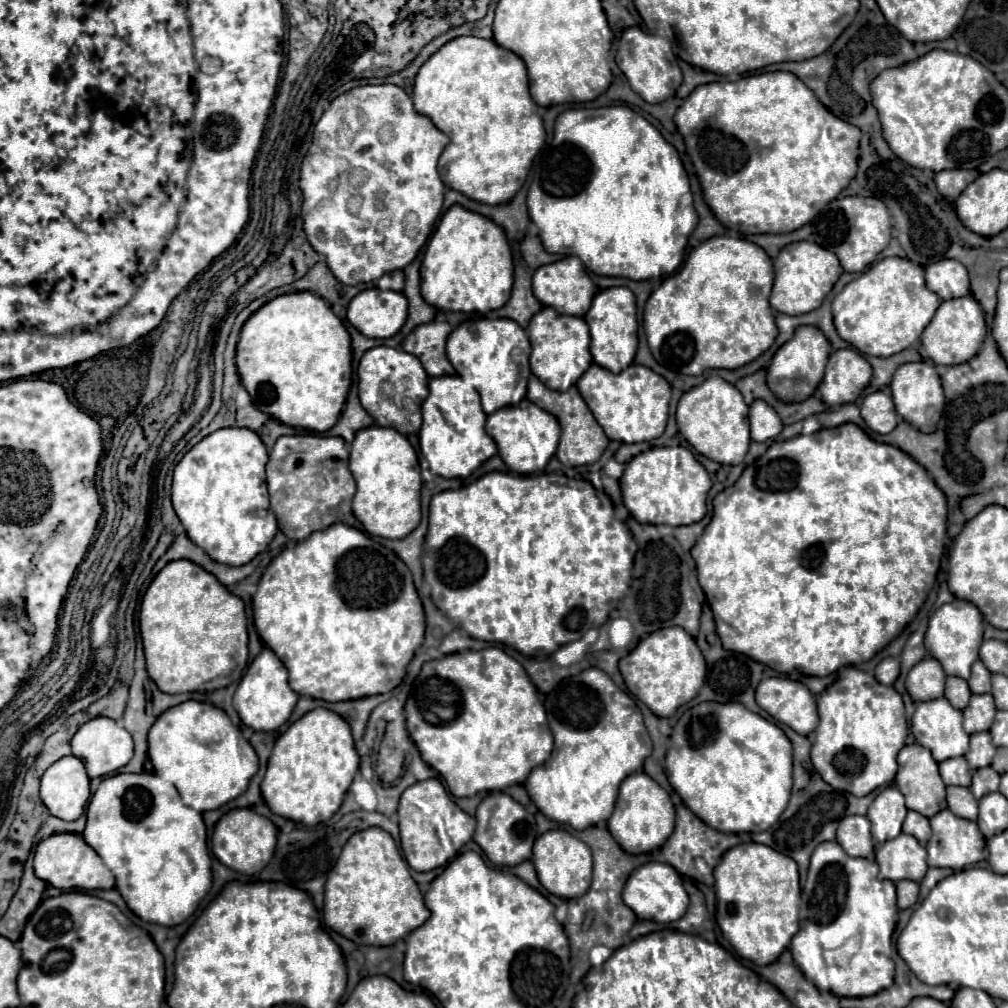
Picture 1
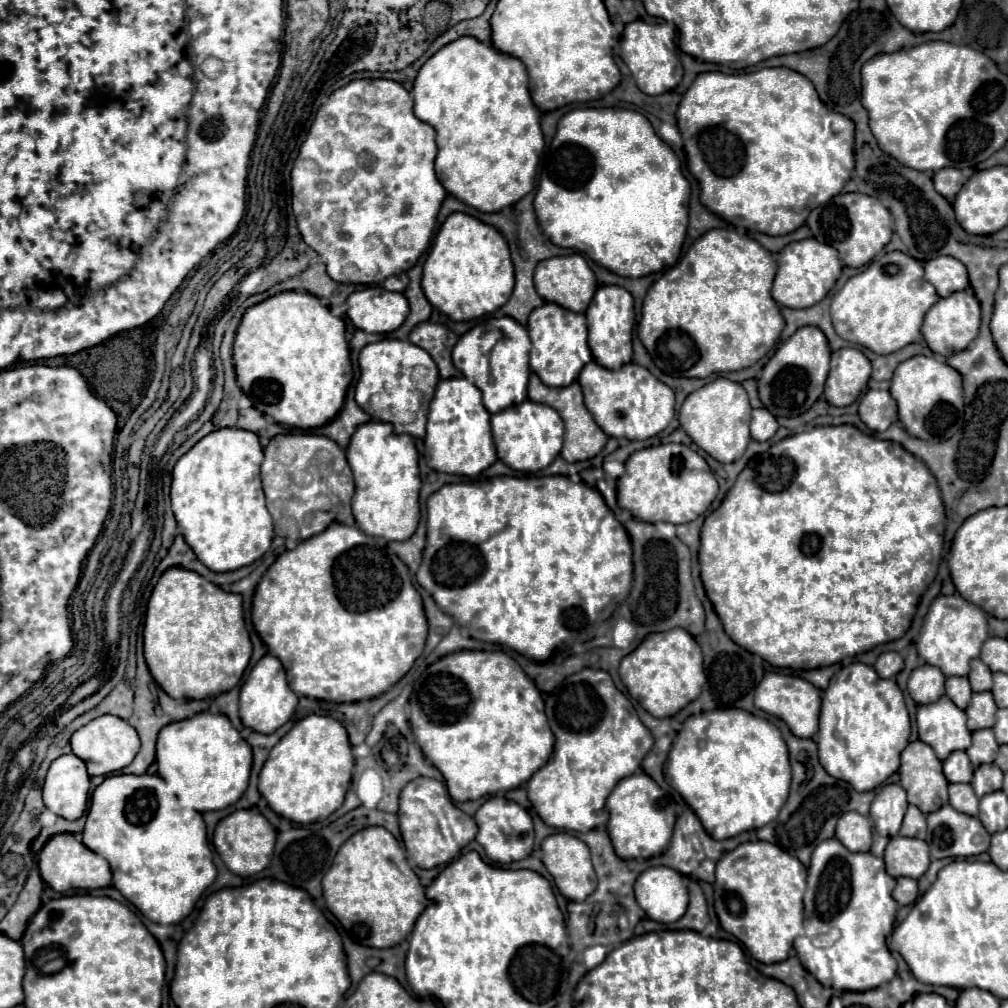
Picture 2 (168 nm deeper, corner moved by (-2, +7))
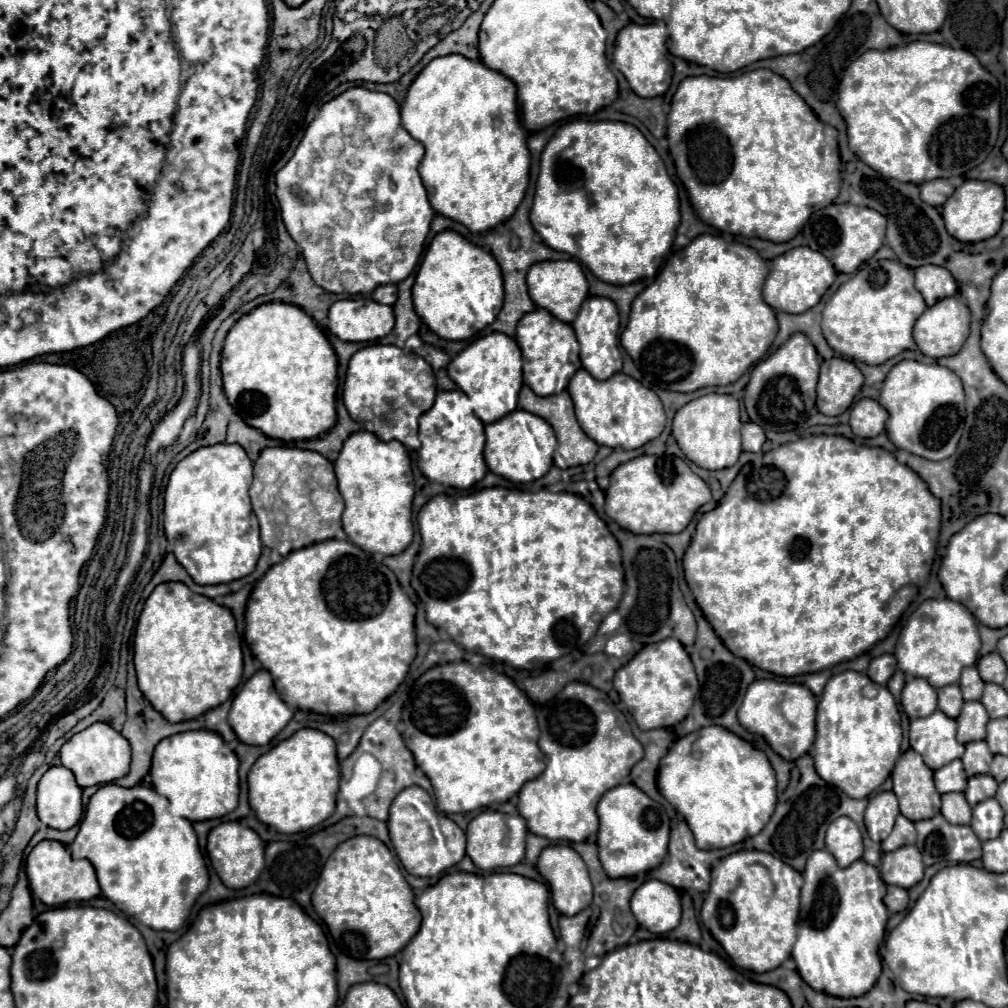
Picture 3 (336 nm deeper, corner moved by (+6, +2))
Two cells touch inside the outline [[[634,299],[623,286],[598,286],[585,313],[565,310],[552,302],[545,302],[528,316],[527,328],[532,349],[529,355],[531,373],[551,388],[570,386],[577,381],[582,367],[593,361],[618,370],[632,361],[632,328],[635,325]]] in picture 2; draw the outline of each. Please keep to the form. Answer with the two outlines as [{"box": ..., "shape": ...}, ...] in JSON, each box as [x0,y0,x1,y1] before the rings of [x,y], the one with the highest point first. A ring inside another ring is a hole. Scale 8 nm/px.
[{"box":[585,285,634,370],"shape":[[[602,285],[597,287],[596,293],[585,311],[588,327],[587,344],[593,362],[608,370],[618,370],[624,364],[632,361],[634,312],[633,296],[623,286]]]},{"box":[525,302,593,386],"shape":[[[545,302],[532,310],[525,327],[532,341],[529,355],[531,373],[537,374],[546,386],[570,386],[572,382],[577,381],[582,367],[593,361],[587,344],[588,327],[585,313],[578,314],[552,302]]]}]

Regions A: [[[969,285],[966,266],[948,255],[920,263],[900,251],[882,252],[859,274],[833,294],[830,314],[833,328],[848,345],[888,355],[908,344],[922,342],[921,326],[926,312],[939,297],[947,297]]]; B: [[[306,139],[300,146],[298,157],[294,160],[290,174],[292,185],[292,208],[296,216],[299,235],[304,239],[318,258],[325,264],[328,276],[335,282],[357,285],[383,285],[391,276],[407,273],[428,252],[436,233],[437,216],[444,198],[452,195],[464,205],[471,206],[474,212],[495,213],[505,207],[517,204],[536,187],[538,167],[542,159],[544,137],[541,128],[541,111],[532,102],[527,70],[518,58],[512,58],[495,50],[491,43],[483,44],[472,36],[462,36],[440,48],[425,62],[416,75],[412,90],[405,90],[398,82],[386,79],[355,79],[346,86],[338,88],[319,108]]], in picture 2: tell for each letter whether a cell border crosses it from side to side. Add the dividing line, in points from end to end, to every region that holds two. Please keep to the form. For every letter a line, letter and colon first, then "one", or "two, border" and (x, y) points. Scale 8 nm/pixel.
A: two, border (923, 263), (923, 277), (933, 287), (938, 297)
B: two, border (411, 91), (413, 113), (435, 132), (434, 172), (447, 194)

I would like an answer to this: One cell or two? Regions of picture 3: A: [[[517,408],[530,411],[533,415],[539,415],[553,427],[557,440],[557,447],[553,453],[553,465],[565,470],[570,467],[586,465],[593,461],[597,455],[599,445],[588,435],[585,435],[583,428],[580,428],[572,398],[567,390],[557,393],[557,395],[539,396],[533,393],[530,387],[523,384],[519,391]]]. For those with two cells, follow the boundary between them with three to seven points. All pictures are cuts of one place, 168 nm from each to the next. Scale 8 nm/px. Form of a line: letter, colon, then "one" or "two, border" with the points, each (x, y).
A: one

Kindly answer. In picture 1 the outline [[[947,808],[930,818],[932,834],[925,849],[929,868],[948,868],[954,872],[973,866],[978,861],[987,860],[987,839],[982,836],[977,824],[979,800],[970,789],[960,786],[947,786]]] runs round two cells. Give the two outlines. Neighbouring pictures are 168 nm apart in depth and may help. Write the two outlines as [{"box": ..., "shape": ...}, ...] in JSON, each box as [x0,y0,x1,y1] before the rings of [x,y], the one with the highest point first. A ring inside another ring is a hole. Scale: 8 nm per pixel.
[{"box":[947,786,979,822],"shape":[[[947,786],[947,808],[950,812],[962,819],[977,822],[979,813],[979,800],[970,789],[960,786]]]},{"box":[925,808,987,872],"shape":[[[946,808],[930,818],[930,825],[932,834],[925,846],[929,868],[948,868],[959,872],[978,861],[987,860],[987,839],[982,836],[977,822],[962,819]]]}]

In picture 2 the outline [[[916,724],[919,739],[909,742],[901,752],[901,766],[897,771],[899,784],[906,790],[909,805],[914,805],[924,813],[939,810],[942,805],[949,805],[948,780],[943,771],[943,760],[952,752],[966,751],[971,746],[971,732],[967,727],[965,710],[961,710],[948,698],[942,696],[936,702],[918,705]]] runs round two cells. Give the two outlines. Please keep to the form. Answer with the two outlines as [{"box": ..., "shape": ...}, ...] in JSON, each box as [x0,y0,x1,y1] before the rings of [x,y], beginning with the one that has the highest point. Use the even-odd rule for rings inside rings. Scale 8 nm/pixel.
[{"box":[916,696,971,762],"shape":[[[948,696],[918,705],[916,724],[919,740],[931,746],[942,762],[952,752],[966,751],[971,746],[965,710],[958,708]]]},{"box":[897,739,949,815],"shape":[[[919,739],[909,742],[901,752],[901,766],[897,772],[900,776],[899,784],[906,790],[909,805],[917,806],[924,815],[939,810],[942,805],[949,805],[949,783],[944,776],[943,763],[928,744]]]}]

